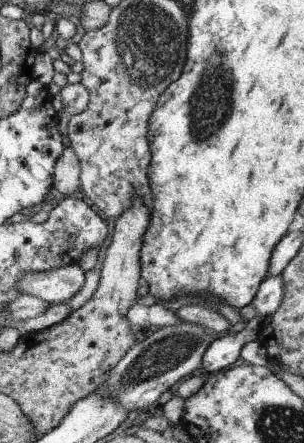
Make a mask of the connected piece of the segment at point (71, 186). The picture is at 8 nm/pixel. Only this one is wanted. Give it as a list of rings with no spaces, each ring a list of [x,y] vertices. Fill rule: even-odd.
[[[66,145],[59,157],[55,159],[51,186],[66,196],[78,194],[79,173],[79,160],[73,153],[73,149]]]

